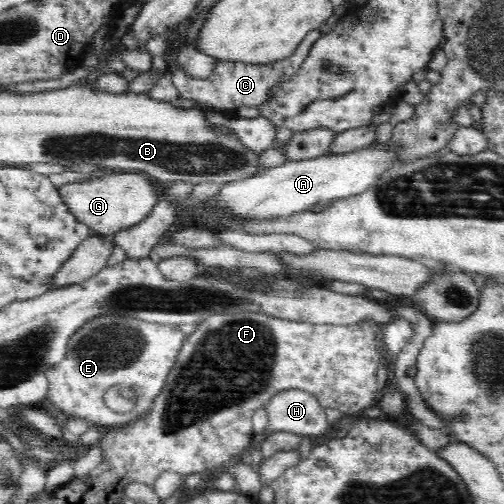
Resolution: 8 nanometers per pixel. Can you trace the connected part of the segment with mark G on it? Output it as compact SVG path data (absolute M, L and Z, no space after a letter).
M111 173L92 182L68 183L58 186L67 208L73 216L98 235L113 237L143 222L158 202L158 192L152 186L152 178L140 173Z

